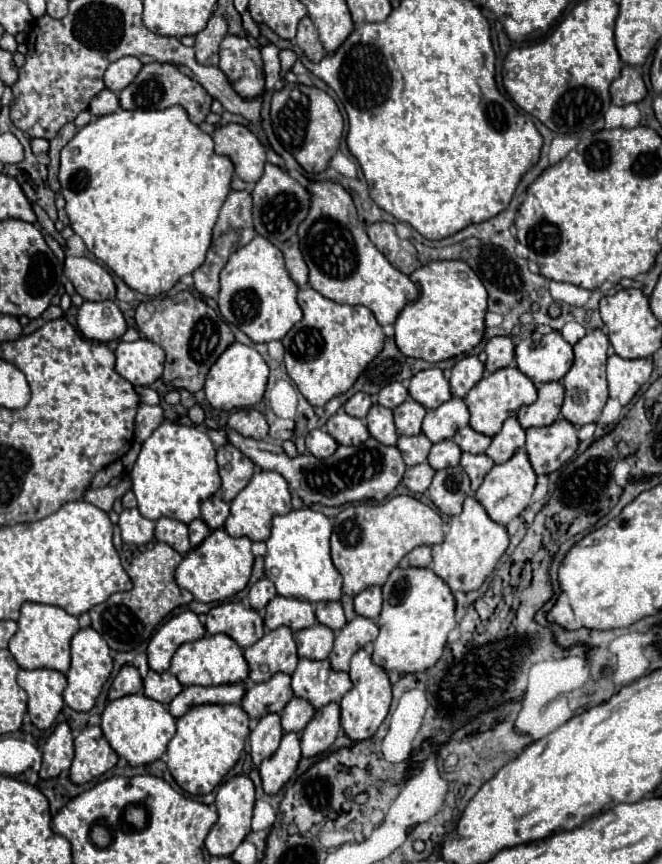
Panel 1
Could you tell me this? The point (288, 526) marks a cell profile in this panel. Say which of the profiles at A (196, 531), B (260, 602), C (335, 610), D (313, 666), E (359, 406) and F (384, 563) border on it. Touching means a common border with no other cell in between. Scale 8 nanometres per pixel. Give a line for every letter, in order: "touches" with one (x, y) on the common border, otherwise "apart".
A: apart
B: touches (272, 582)
C: touches (326, 600)
D: apart
E: apart
F: touches (331, 557)

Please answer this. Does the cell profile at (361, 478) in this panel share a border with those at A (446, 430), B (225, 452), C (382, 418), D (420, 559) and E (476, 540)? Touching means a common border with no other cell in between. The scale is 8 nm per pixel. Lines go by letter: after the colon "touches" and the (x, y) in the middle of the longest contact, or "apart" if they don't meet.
A: apart
B: touches (244, 453)
C: touches (381, 442)
D: apart
E: apart

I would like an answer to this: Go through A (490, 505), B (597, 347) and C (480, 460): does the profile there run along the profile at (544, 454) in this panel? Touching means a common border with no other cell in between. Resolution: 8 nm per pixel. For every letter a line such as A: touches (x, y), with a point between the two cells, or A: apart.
A: touches (529, 461)
B: touches (569, 421)
C: apart

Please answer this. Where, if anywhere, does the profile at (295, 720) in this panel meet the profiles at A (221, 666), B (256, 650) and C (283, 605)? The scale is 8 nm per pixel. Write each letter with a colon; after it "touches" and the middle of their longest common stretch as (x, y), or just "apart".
A: apart
B: apart
C: apart

